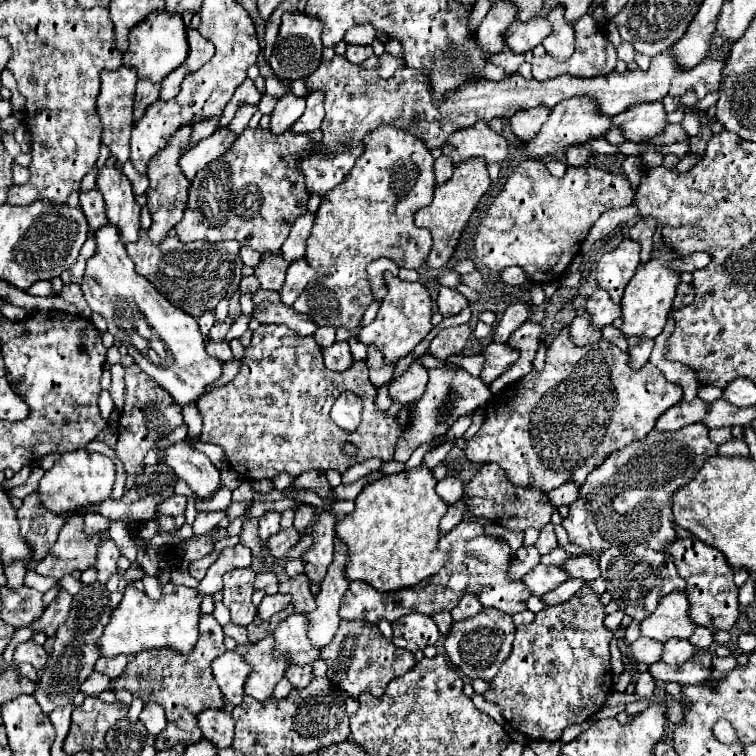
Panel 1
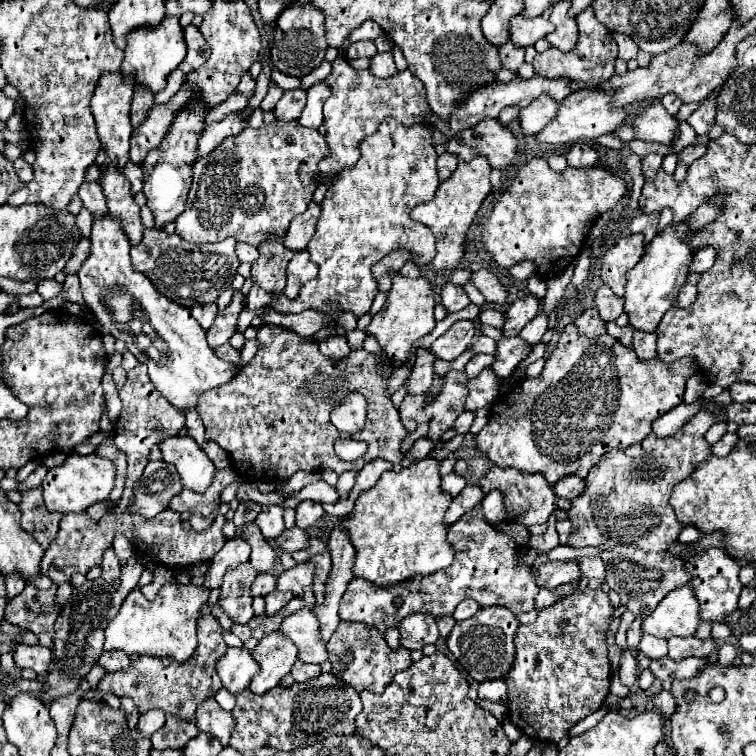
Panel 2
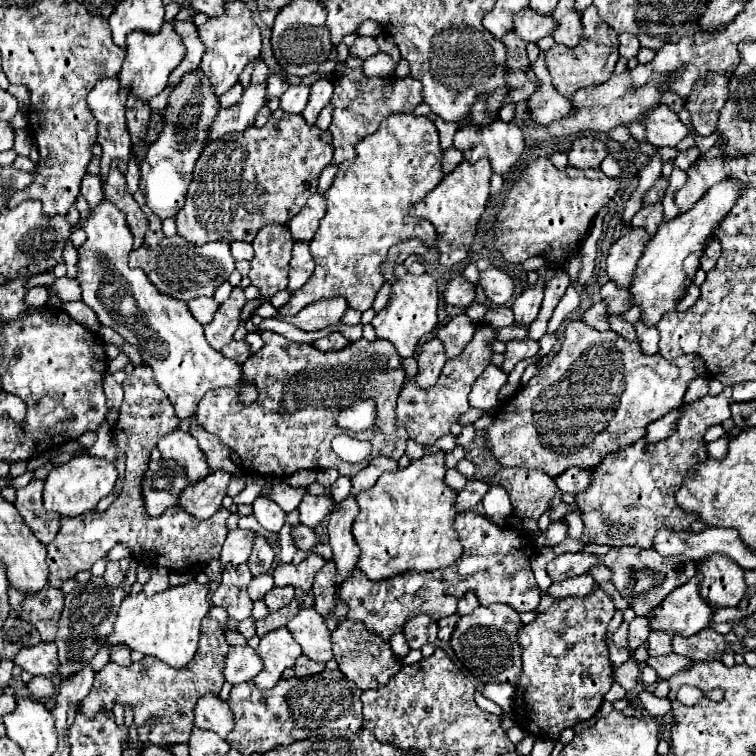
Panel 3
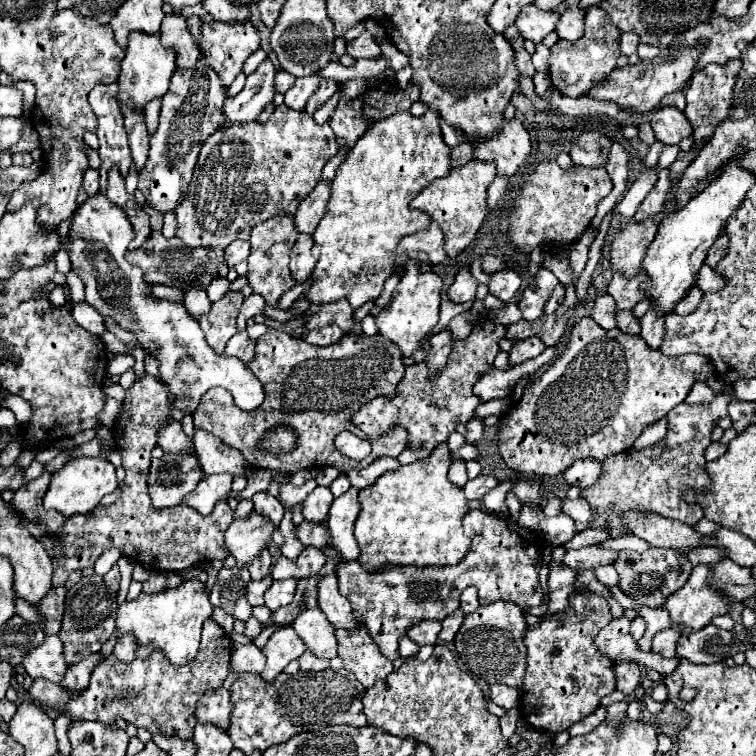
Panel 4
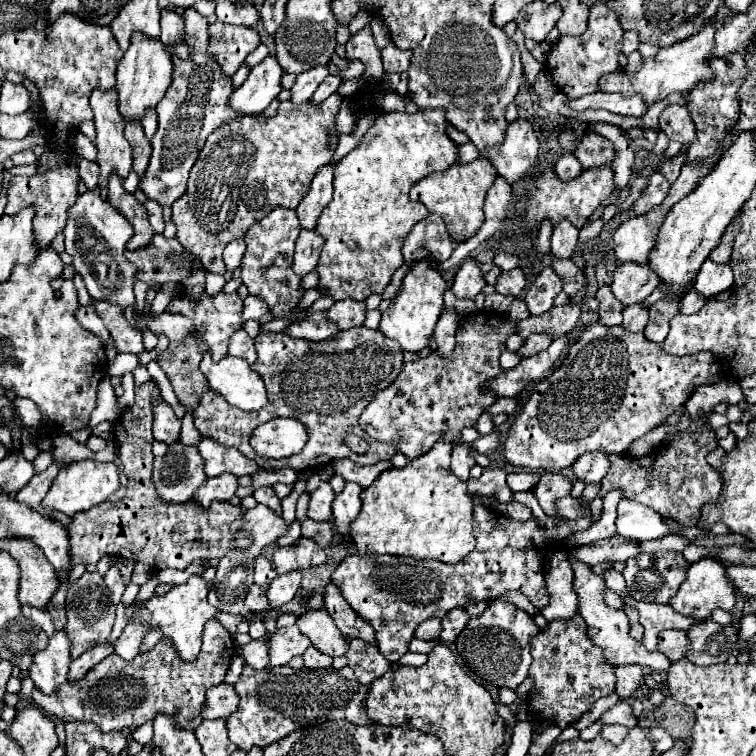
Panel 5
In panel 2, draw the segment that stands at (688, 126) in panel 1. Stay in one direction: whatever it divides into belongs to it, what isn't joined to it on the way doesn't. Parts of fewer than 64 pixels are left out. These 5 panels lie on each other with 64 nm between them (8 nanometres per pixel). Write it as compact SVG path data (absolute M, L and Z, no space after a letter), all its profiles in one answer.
M718 92L710 94L710 96L702 102L702 106L700 106L694 114L690 114L690 116L686 118L686 122L688 122L696 132L706 134L706 132L712 128L712 124L714 124L714 114L716 114L716 98L718 98Z

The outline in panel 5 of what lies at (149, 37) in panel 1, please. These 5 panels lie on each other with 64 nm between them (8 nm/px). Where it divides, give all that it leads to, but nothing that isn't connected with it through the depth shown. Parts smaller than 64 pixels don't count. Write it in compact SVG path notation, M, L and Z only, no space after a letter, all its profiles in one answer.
M132 34L130 48L122 56L116 72L116 92L118 108L126 118L140 118L146 108L156 108L160 98L166 94L172 80L172 56L164 50L164 44L156 38L144 34Z

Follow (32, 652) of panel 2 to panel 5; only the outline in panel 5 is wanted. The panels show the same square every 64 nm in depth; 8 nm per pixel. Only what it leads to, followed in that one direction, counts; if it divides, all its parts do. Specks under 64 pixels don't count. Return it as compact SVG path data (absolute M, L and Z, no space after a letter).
M60 630L48 640L48 646L44 650L32 656L32 666L28 672L38 688L44 692L54 692L56 686L66 682L68 666L68 636L64 636L64 630Z

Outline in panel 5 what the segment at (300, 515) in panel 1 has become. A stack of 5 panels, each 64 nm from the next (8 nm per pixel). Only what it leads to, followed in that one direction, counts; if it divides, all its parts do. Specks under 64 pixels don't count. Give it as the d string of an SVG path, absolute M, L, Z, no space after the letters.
M322 482L312 494L310 494L310 504L306 516L318 522L332 522L332 500L334 492L328 482Z

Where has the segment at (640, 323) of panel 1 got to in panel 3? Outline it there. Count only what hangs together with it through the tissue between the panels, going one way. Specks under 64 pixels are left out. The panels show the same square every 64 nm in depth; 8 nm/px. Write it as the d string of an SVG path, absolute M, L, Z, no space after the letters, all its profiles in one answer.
M726 180L712 186L692 210L676 216L670 222L662 222L658 232L646 244L646 250L638 260L630 282L630 304L642 310L640 320L646 326L656 326L664 312L676 308L678 300L692 284L704 246L710 242L716 224L720 224L720 220L730 212L732 204L736 202L736 196L740 196L738 180Z

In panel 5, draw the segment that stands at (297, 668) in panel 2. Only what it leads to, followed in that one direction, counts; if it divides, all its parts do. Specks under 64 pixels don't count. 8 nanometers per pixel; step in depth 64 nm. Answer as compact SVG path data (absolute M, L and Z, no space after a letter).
M312 646L304 652L302 658L304 658L304 666L312 668L312 670L316 670L316 668L330 668L332 666L332 658L324 656L322 652L316 652L316 648L312 648Z

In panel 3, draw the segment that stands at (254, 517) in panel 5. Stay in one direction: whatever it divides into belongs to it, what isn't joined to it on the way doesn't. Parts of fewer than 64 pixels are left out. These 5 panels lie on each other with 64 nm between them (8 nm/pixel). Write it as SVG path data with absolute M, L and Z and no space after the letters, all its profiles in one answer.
M236 528L236 530L228 532L228 538L226 538L222 552L220 552L220 558L218 558L222 570L230 564L236 566L236 564L242 564L248 560L250 552L252 552L252 536L254 536L252 530Z

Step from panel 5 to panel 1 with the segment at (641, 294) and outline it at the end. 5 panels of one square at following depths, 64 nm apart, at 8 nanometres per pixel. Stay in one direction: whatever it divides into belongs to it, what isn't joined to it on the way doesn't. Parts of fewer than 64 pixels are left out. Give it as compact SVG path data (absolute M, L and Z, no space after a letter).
M600 288L586 300L584 310L588 312L590 324L594 328L604 328L604 326L612 324L620 316L620 306L612 304L608 292L602 292Z

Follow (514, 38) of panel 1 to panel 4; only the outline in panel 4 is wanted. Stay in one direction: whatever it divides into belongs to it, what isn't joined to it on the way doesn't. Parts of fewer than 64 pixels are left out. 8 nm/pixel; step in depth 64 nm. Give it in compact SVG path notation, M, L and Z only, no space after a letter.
M530 4L528 8L522 8L522 12L516 18L516 28L518 32L532 42L542 42L546 34L554 32L558 24L558 14L556 12L540 12L540 8L536 8L534 4Z

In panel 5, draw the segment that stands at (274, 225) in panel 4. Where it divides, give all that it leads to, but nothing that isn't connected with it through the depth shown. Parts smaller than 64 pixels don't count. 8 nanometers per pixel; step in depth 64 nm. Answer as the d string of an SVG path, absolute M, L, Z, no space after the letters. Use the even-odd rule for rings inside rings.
M276 208L268 216L264 216L264 220L256 222L244 236L244 240L248 244L248 252L242 260L242 280L248 288L248 292L254 296L260 296L268 304L270 312L278 318L290 318L290 316L298 314L294 308L296 308L298 298L304 294L300 290L300 278L292 272L292 252L294 252L298 234L300 234L300 222L298 222L296 212L286 210L286 208ZM280 254L282 254L282 262L284 262L282 268L278 268L274 264Z

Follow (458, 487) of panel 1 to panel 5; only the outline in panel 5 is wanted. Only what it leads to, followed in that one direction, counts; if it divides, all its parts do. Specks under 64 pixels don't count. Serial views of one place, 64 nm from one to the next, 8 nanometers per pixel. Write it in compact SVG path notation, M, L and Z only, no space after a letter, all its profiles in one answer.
M456 446L454 452L452 452L452 466L450 466L450 470L452 470L452 474L456 478L460 478L464 482L468 480L470 468L476 464L474 458L470 456L470 452L472 452L470 446Z

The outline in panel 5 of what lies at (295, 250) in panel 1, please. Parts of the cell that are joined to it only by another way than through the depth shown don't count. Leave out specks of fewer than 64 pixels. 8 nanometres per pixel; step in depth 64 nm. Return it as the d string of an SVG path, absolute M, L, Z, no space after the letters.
M324 166L316 178L312 180L310 192L304 196L304 200L298 204L296 214L300 220L300 228L314 230L316 220L322 214L322 210L332 200L332 178L334 178L334 166Z

